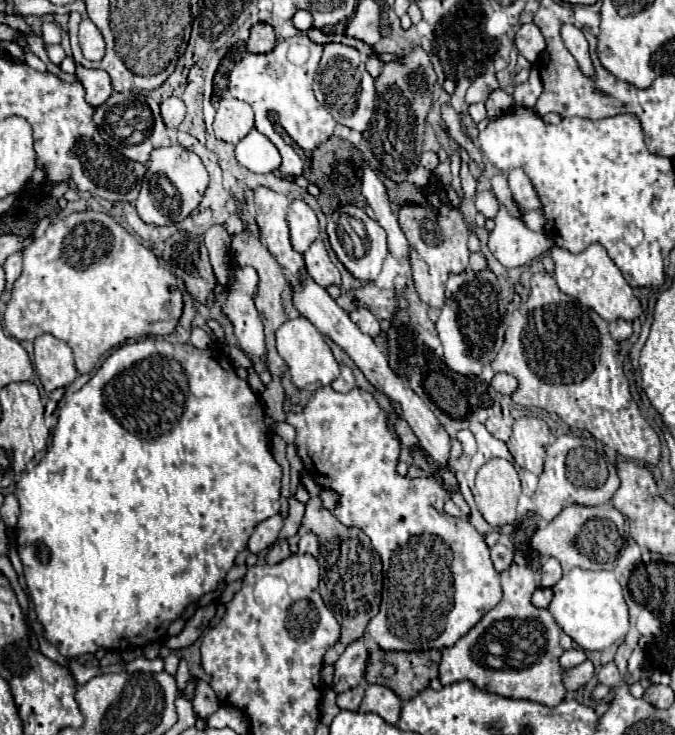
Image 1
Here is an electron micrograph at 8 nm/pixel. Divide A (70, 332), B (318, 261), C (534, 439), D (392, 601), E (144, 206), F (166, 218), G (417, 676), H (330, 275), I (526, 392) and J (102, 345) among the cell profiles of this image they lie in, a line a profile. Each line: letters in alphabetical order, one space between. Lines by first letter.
A J
B H
C
D
E F
G
I

